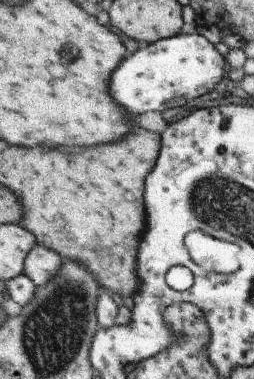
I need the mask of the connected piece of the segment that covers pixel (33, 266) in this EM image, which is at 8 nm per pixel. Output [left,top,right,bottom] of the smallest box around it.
[25,243,65,287]

